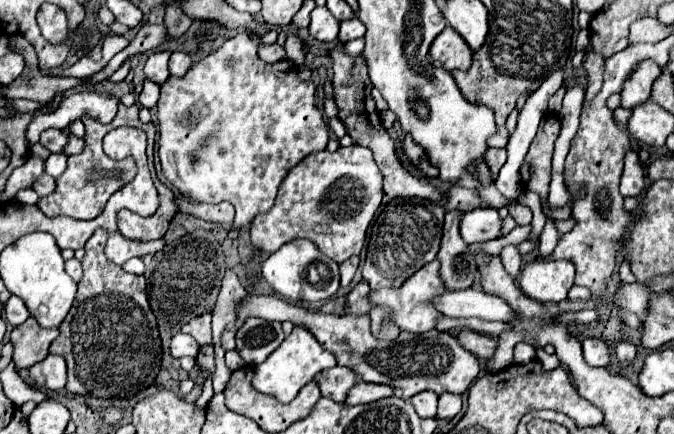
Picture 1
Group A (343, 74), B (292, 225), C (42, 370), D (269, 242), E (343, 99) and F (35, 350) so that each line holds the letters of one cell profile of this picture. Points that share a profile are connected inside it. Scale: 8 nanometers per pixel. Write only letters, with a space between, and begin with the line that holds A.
A E
B D
C
F

